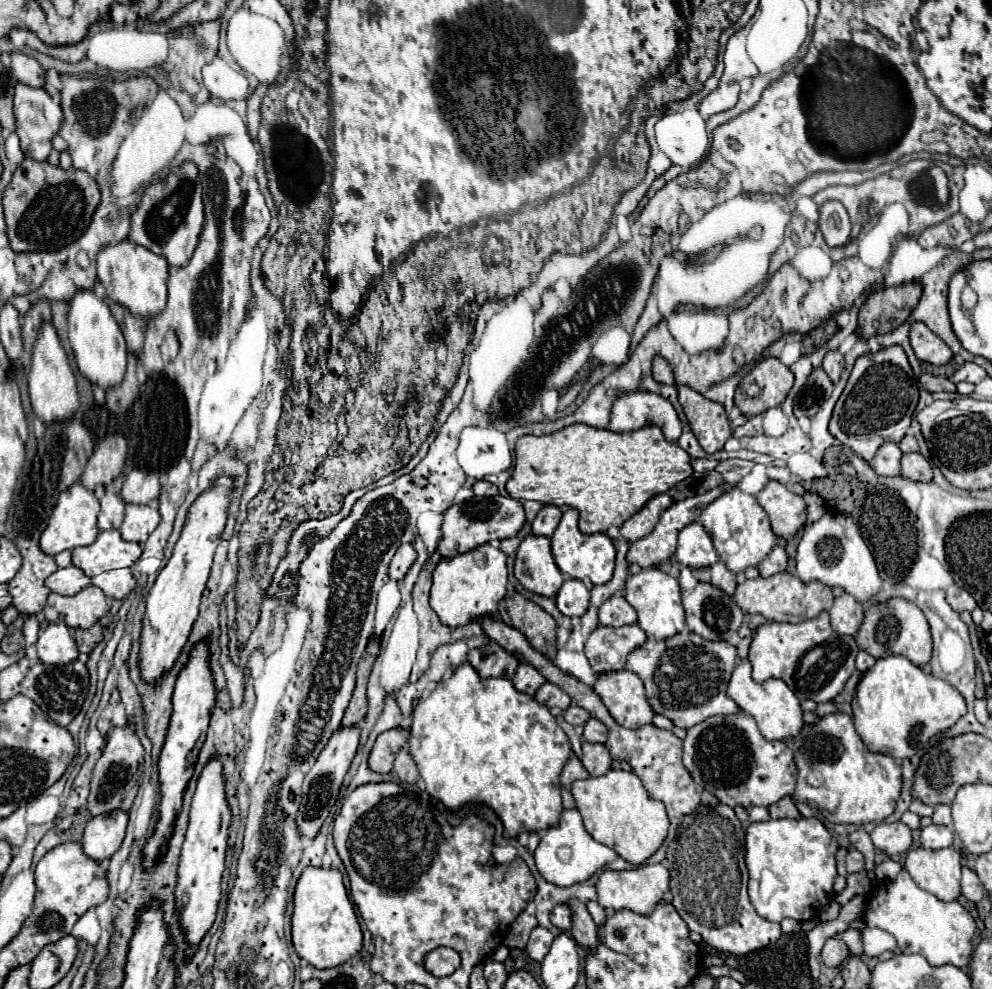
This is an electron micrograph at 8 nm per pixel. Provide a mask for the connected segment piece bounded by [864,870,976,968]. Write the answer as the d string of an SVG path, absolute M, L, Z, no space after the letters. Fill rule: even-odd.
M902 870L896 880L876 886L864 922L866 926L890 932L904 954L920 952L932 966L952 964L964 968L972 958L972 936L976 932L974 918L958 902L942 902L934 894L922 890L906 870Z

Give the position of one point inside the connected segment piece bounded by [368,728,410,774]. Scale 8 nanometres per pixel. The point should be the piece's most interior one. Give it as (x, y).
(388, 744)

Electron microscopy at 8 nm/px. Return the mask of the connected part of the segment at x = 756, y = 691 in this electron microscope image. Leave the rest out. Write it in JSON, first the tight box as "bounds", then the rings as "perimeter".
{"bounds":[728,660,804,740],"perimeter":[[[748,660],[740,662],[734,672],[732,672],[732,678],[730,678],[730,684],[728,684],[728,696],[738,704],[738,708],[746,714],[750,714],[762,736],[766,740],[784,740],[784,738],[792,738],[796,736],[802,726],[804,726],[804,720],[802,720],[802,710],[800,710],[800,702],[798,698],[794,696],[794,692],[782,682],[782,680],[776,680],[776,678],[770,678],[762,684],[754,682],[752,680],[752,666]]]}

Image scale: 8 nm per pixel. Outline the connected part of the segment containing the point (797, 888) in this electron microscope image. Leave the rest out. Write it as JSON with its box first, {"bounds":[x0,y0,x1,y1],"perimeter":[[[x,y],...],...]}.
{"bounds":[746,818,836,920],"perimeter":[[[818,818],[752,822],[746,830],[748,896],[754,910],[770,920],[812,920],[832,900],[836,878],[836,838]]]}

